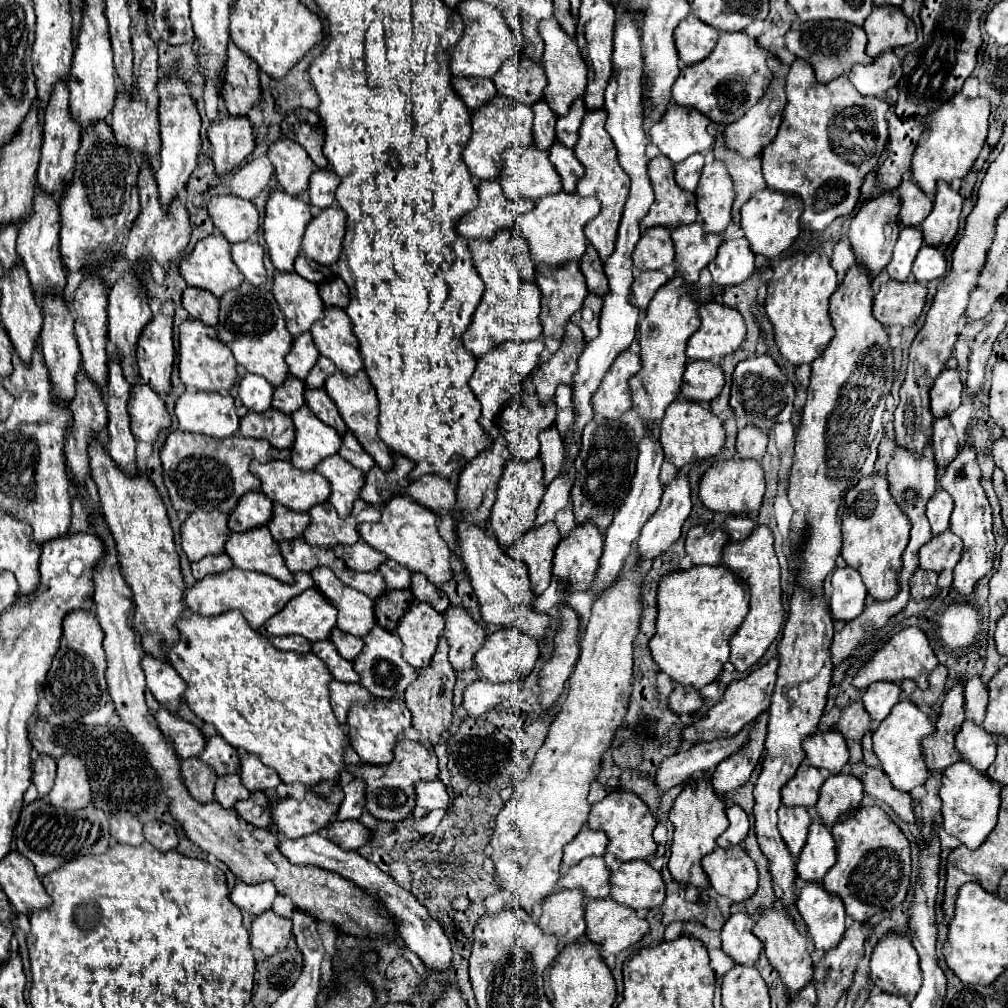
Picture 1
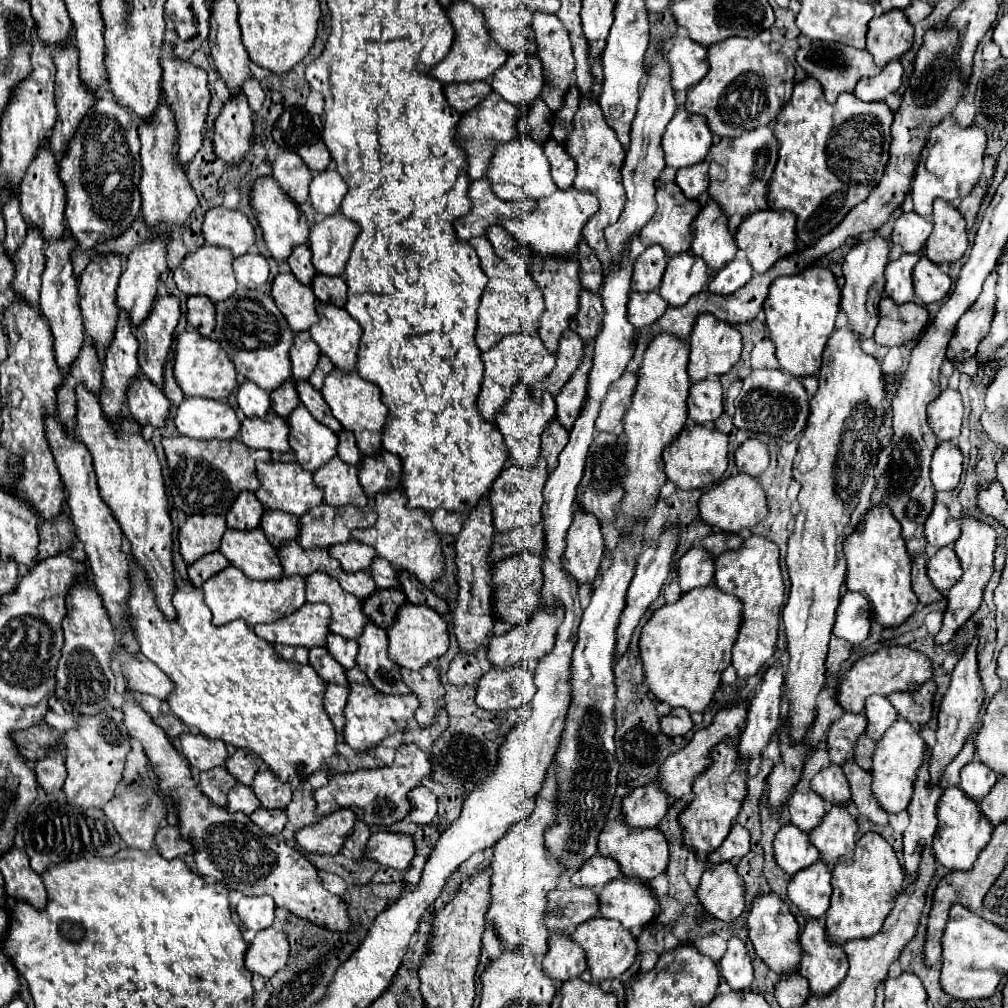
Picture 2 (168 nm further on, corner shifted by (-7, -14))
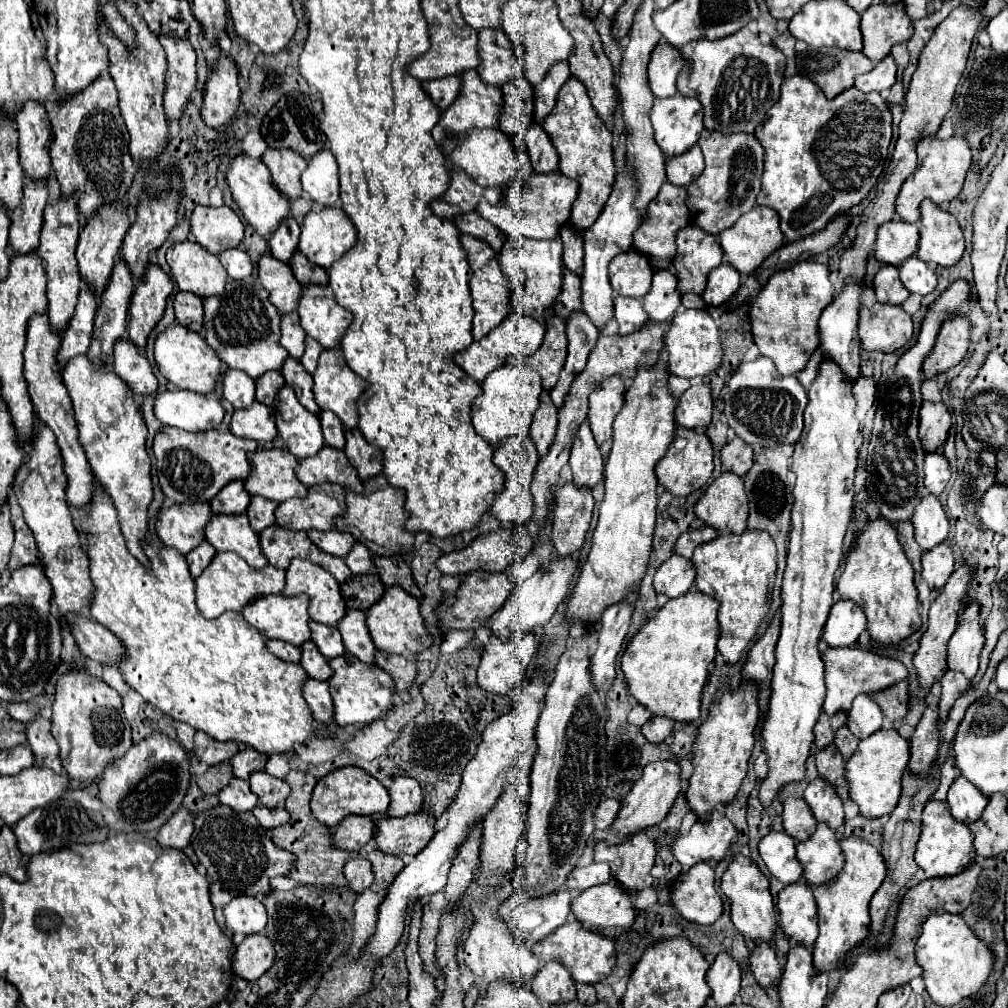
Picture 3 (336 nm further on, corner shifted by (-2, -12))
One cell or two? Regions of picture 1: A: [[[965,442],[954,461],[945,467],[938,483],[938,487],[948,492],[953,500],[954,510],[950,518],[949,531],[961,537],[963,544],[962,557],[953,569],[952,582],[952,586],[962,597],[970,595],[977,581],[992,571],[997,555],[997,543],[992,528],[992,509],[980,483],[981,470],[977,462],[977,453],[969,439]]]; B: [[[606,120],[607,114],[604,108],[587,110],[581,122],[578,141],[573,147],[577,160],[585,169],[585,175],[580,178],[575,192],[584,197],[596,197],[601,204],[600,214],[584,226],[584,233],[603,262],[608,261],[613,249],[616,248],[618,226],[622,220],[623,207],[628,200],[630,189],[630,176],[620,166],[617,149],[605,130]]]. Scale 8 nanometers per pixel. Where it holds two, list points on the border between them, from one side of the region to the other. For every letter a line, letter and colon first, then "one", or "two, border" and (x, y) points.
A: one
B: one

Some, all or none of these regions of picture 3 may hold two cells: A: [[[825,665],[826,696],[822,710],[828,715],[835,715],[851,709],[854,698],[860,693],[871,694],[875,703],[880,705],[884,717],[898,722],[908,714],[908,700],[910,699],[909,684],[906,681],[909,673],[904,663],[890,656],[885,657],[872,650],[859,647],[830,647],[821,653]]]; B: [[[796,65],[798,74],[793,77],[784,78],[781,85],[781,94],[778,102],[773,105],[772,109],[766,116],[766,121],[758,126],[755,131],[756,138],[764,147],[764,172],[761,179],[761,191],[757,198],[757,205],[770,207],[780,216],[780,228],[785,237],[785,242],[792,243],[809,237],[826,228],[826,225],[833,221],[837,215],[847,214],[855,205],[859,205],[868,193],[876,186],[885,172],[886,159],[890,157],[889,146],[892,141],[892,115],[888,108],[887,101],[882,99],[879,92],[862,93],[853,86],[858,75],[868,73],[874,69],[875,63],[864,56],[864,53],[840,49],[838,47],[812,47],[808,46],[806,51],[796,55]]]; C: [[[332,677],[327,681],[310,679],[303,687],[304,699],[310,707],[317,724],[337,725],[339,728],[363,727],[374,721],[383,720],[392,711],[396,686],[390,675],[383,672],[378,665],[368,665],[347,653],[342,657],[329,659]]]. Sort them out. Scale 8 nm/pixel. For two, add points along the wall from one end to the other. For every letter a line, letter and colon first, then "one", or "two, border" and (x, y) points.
A: two, border (905, 681), (895, 682), (871, 694)
B: two, border (798, 74), (807, 76), (827, 98), (832, 98), (842, 90), (853, 86)
C: two, border (328, 682), (329, 694), (333, 704), (332, 721), (334, 724)

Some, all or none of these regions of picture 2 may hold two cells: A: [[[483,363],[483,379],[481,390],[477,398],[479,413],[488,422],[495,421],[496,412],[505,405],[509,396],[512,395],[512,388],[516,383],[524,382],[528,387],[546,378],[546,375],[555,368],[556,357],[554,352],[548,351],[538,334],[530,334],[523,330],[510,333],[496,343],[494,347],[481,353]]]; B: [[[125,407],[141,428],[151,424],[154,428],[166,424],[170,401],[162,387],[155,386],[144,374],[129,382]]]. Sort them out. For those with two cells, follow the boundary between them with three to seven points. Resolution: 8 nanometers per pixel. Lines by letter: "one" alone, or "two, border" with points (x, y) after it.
A: one
B: one

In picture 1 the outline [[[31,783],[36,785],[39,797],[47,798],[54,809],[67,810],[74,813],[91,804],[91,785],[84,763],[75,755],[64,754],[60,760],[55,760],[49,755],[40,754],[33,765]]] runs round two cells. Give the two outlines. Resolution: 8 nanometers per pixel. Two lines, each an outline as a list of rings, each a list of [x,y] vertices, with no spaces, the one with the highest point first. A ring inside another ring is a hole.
[[[40,754],[33,767],[31,783],[36,785],[40,798],[47,798],[57,777],[57,760],[49,755]]]
[[[64,754],[57,760],[57,777],[47,801],[54,809],[67,810],[67,813],[74,813],[91,804],[91,785],[80,758]]]

